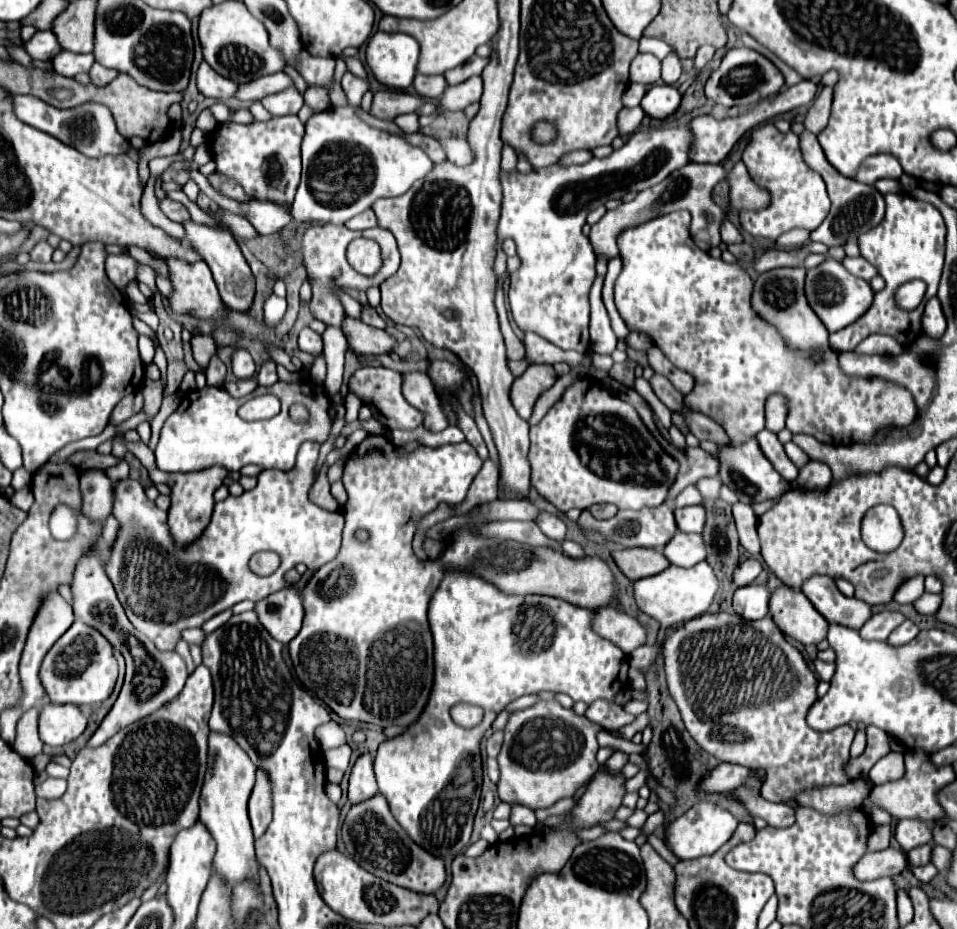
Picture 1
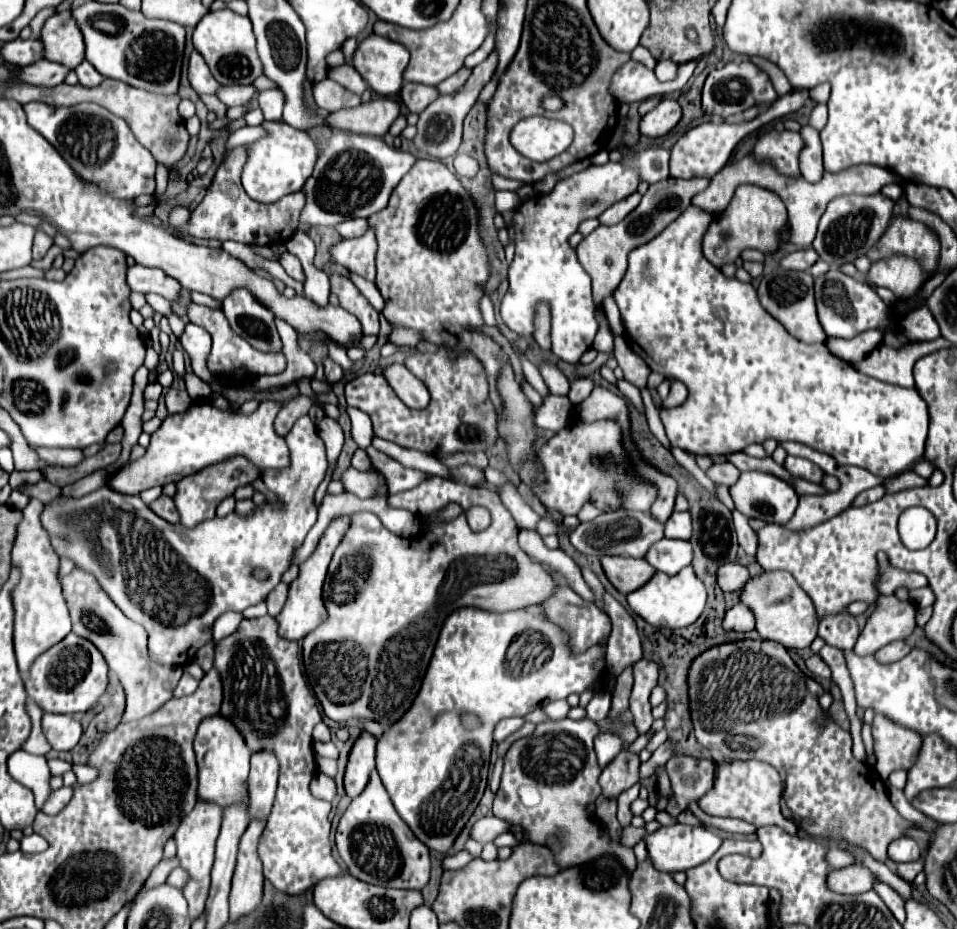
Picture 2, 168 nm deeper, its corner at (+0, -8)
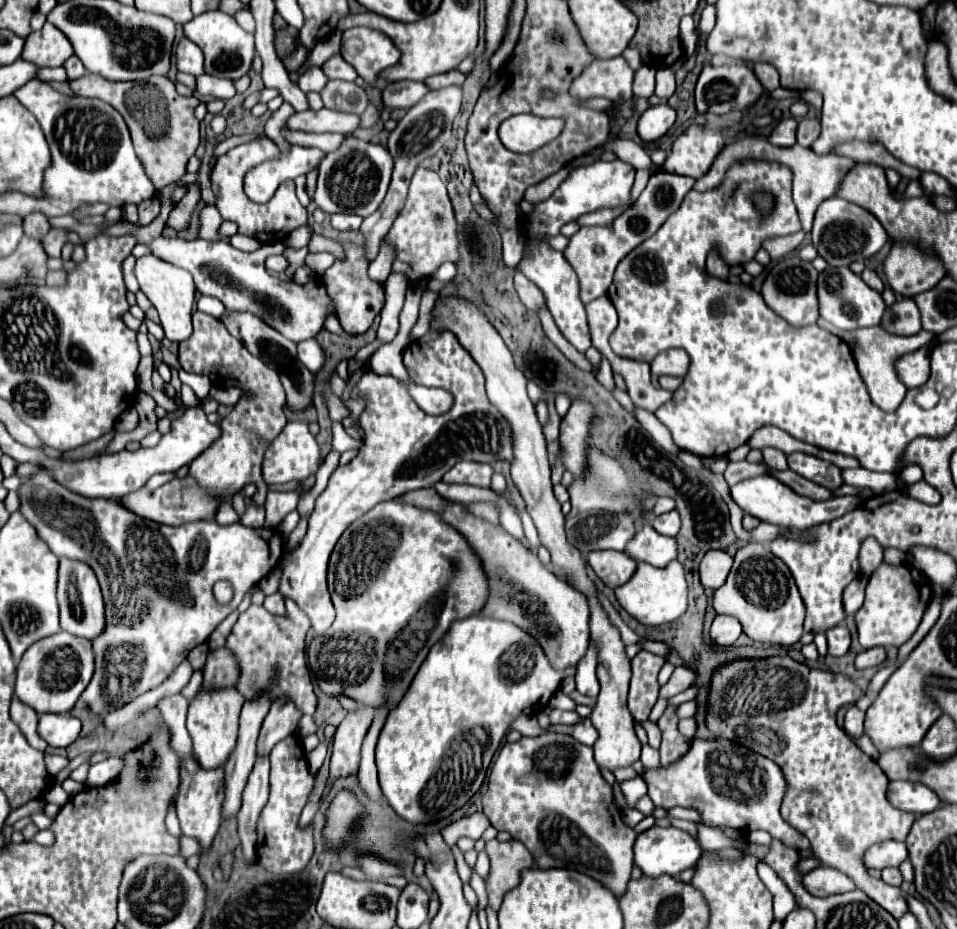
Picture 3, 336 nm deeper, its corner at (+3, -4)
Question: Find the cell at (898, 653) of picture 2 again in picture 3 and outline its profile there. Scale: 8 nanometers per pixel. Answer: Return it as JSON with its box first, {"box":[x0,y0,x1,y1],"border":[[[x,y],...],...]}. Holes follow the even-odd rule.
{"box":[856,647,886,669],"border":[[[872,647],[872,649],[866,649],[866,651],[858,653],[858,657],[856,657],[856,667],[858,667],[858,669],[874,667],[874,665],[884,663],[884,659],[886,659],[886,649],[884,649],[884,647]]]}

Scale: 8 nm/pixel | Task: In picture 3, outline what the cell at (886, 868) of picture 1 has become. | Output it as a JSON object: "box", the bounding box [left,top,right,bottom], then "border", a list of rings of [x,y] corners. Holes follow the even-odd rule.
{"box":[804,865,856,897],"border":[[[826,865],[816,867],[810,873],[806,873],[804,883],[806,883],[806,889],[816,897],[828,897],[828,895],[856,889],[856,883],[848,875],[844,875],[838,869],[826,867]]]}

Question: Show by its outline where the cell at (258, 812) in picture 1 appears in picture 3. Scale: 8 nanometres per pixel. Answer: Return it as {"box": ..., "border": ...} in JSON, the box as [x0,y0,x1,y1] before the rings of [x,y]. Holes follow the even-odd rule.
{"box":[256,699,302,757],"border":[[[278,699],[272,703],[262,729],[260,729],[260,737],[258,737],[258,745],[256,745],[256,755],[260,757],[268,757],[272,747],[282,741],[288,733],[294,733],[298,727],[302,713],[294,707],[292,701],[288,699]]]}

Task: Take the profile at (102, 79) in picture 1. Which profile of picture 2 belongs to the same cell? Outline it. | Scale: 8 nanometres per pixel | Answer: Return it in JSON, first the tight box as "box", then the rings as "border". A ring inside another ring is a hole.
{"box":[75,61,103,87],"border":[[[87,61],[79,63],[79,65],[75,67],[75,73],[77,73],[77,77],[79,77],[79,83],[85,85],[85,87],[95,87],[95,85],[101,83],[101,79],[103,79],[103,75],[101,75],[93,65],[89,65]]]}

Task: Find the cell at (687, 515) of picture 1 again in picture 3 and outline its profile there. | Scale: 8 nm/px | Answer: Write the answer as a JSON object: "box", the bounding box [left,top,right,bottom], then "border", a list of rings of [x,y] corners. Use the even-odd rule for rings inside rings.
{"box":[652,511,682,537],"border":[[[668,511],[664,515],[658,515],[652,523],[652,527],[658,531],[658,533],[664,533],[664,535],[670,535],[670,537],[676,537],[682,523],[680,523],[680,515],[674,511]]]}

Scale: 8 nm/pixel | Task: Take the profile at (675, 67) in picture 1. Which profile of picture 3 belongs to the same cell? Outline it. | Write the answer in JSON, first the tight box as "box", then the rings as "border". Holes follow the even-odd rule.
{"box":[634,65,656,97],"border":[[[644,65],[636,71],[636,79],[634,79],[634,95],[636,97],[650,97],[652,95],[654,83],[656,83],[654,75],[656,75],[656,69],[648,67],[648,65]]]}

